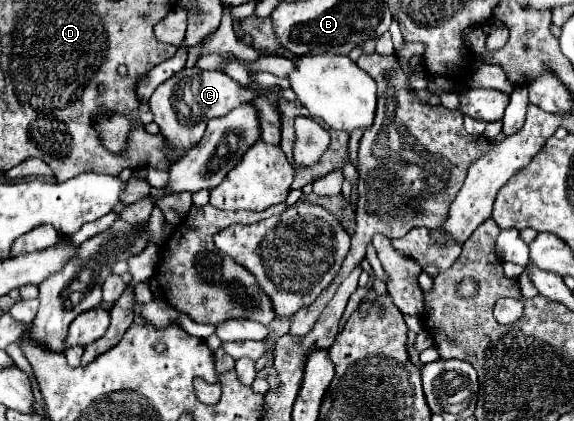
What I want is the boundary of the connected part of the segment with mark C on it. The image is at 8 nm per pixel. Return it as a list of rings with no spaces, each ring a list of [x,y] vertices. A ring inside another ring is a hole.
[[[185,68],[177,74],[173,74],[169,80],[159,84],[159,88],[149,98],[149,108],[155,116],[155,122],[161,128],[161,136],[165,138],[169,146],[167,160],[181,160],[187,150],[191,150],[195,144],[199,144],[205,126],[209,120],[225,116],[235,106],[255,100],[261,96],[259,90],[243,90],[235,80],[231,80],[223,72],[205,72],[199,68]],[[195,112],[195,114],[193,114]]]

